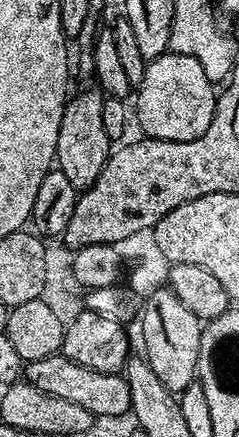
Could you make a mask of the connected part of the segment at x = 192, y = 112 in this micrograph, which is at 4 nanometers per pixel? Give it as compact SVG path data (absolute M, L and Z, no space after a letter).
M169 51L147 62L144 71L145 77L134 93L134 117L140 120L141 134L163 141L189 141L204 134L216 110L218 93L214 83L206 79L202 63L190 55Z

